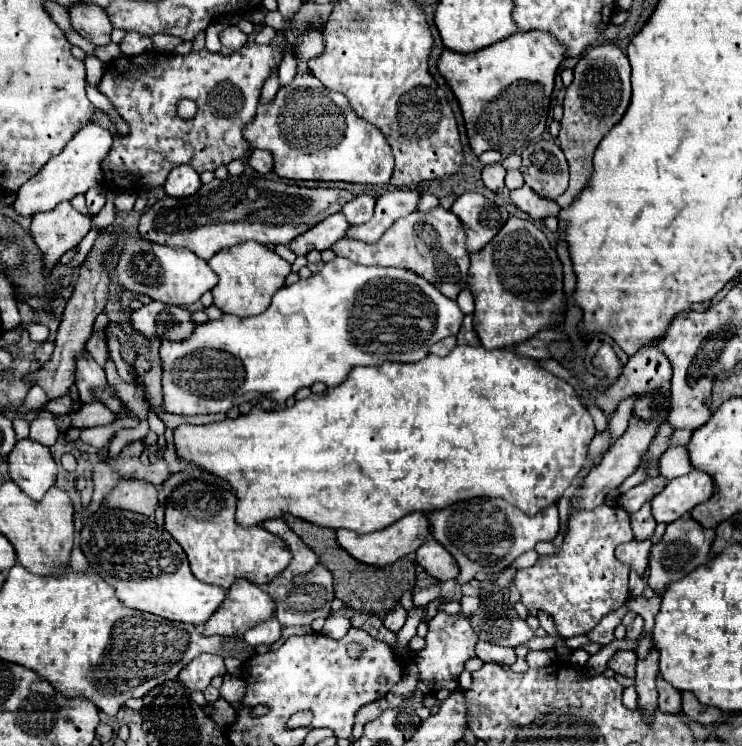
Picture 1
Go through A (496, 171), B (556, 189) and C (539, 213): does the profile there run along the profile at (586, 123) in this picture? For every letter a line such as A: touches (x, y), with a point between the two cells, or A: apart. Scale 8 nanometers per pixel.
A: apart
B: touches (567, 168)
C: touches (558, 204)

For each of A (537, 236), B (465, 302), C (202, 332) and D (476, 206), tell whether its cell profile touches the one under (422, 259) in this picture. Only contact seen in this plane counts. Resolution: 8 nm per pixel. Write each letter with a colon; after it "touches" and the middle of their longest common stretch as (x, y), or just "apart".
A: touches (468, 270)
B: touches (460, 291)
C: touches (399, 267)
D: touches (464, 229)

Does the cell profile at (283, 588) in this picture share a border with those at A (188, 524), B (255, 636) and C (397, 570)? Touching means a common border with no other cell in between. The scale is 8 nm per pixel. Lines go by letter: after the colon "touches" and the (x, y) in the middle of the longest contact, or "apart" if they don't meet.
A: touches (268, 582)
B: touches (277, 621)
C: touches (331, 577)

